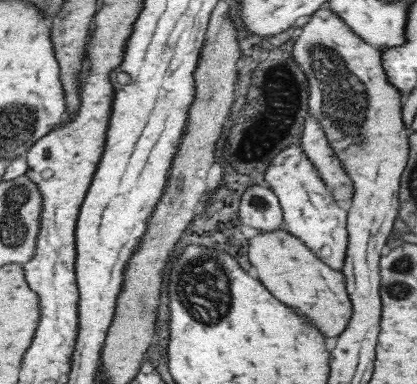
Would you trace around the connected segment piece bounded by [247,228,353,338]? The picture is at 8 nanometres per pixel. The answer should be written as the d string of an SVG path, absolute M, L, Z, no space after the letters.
M286 229L264 231L249 239L249 260L256 268L258 280L268 290L297 313L307 316L318 326L324 338L341 336L352 316L352 303L346 290L346 277L318 258L309 248Z

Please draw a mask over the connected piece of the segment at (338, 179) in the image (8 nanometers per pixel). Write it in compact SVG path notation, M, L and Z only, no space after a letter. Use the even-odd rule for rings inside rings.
M306 118L302 138L302 150L314 163L319 175L332 191L332 196L338 200L348 200L353 197L353 182L346 174L334 149L330 146L322 125L312 118Z

